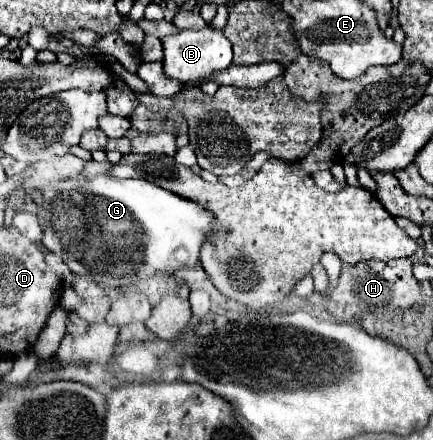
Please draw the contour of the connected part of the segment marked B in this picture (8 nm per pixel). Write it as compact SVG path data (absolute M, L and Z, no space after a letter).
M206 25L204 29L184 29L178 31L176 35L166 35L162 39L162 47L166 75L182 83L208 77L210 73L226 69L232 63L232 43L220 29L214 29L212 25Z

